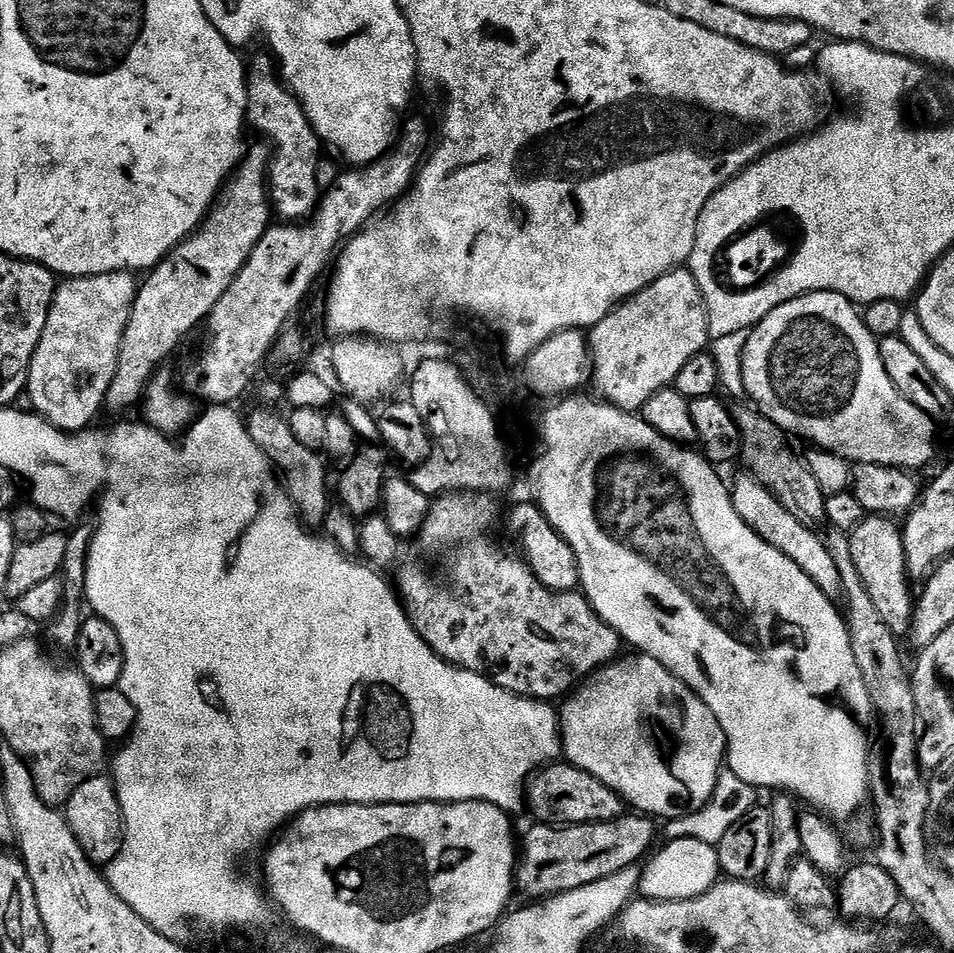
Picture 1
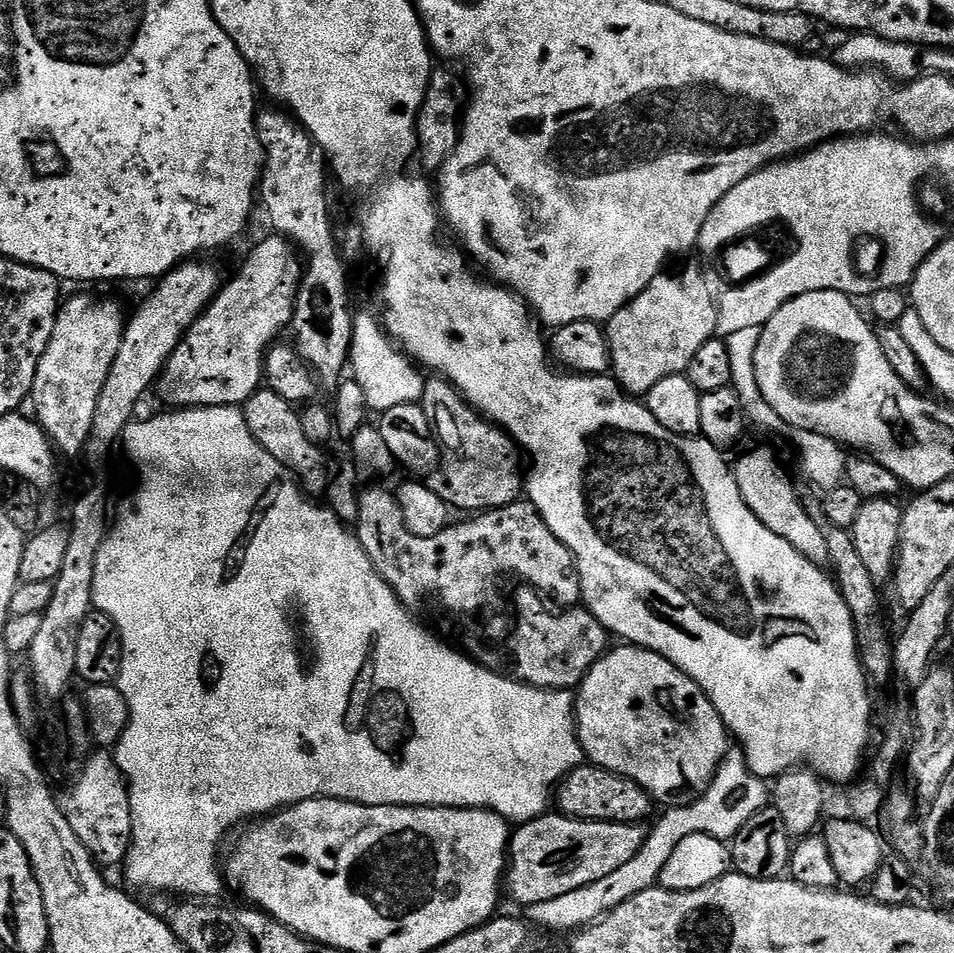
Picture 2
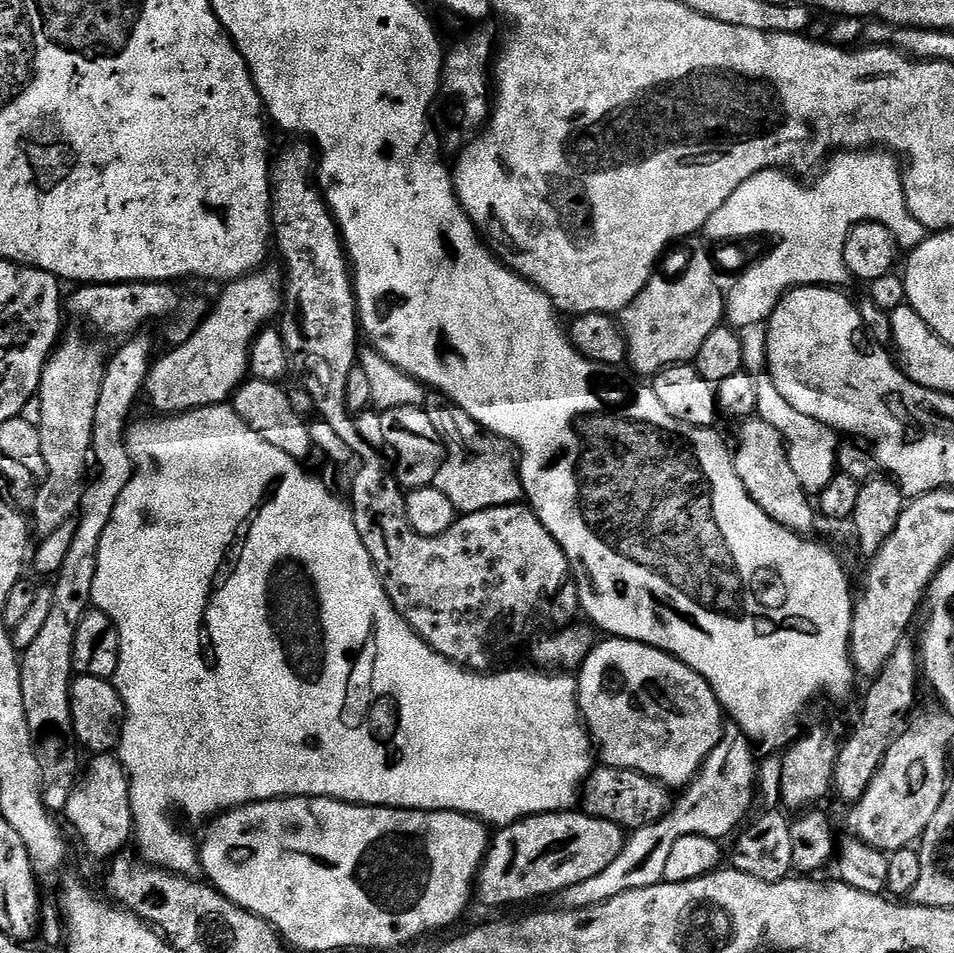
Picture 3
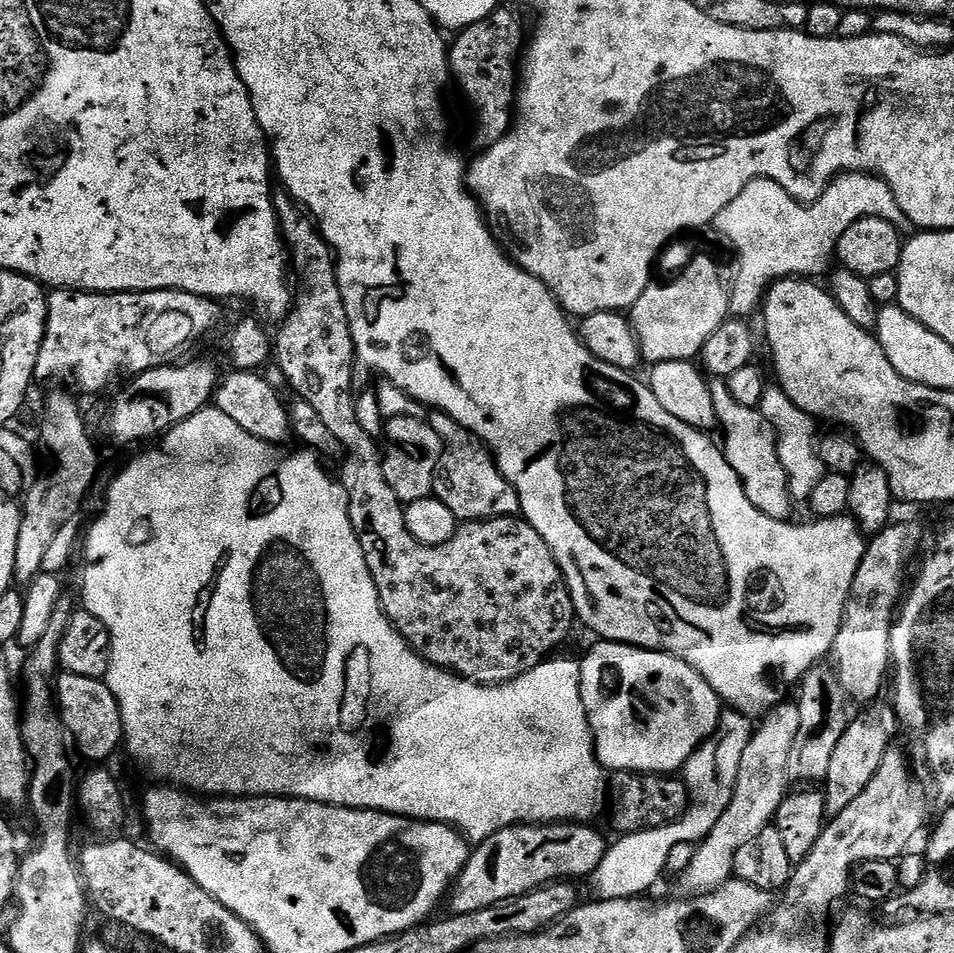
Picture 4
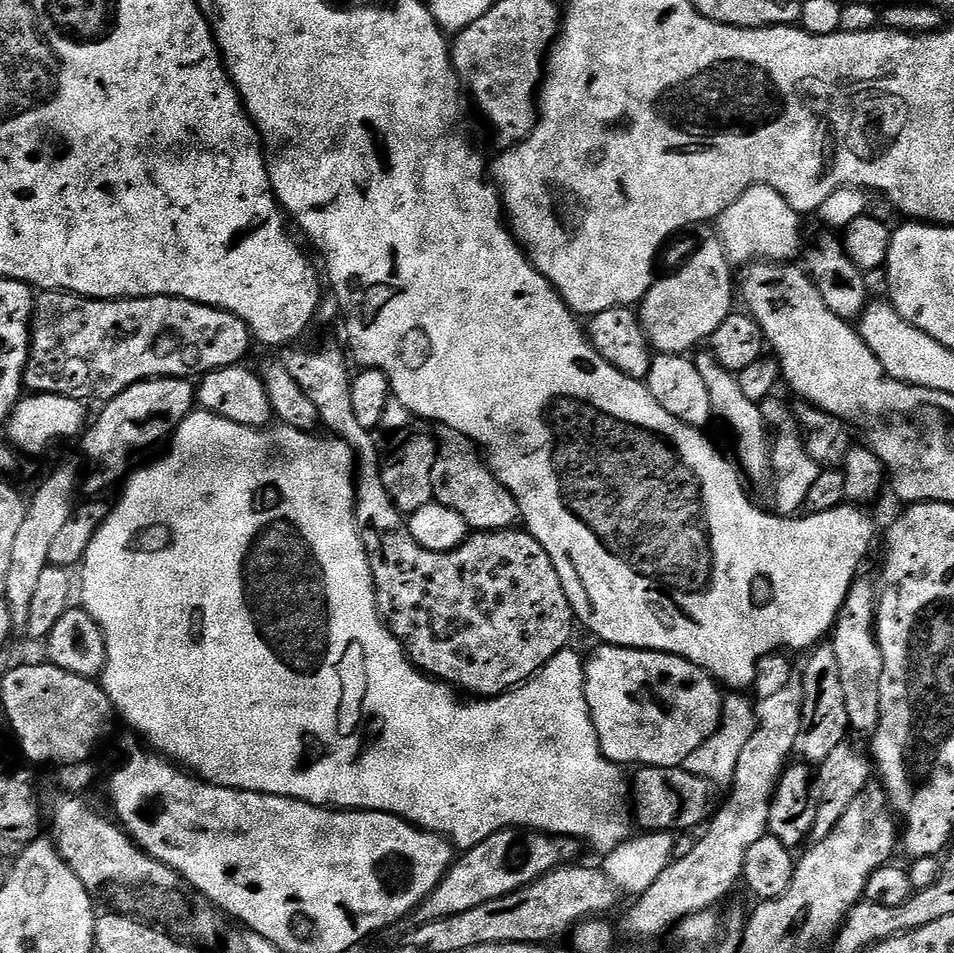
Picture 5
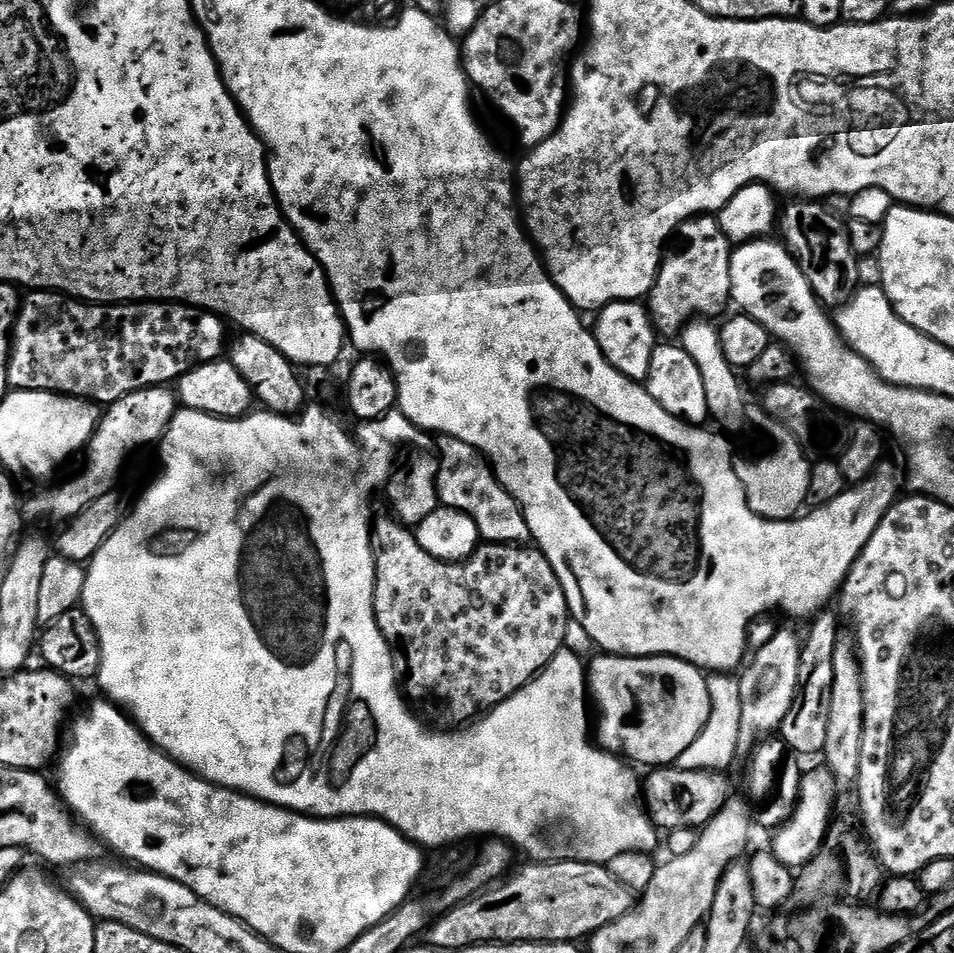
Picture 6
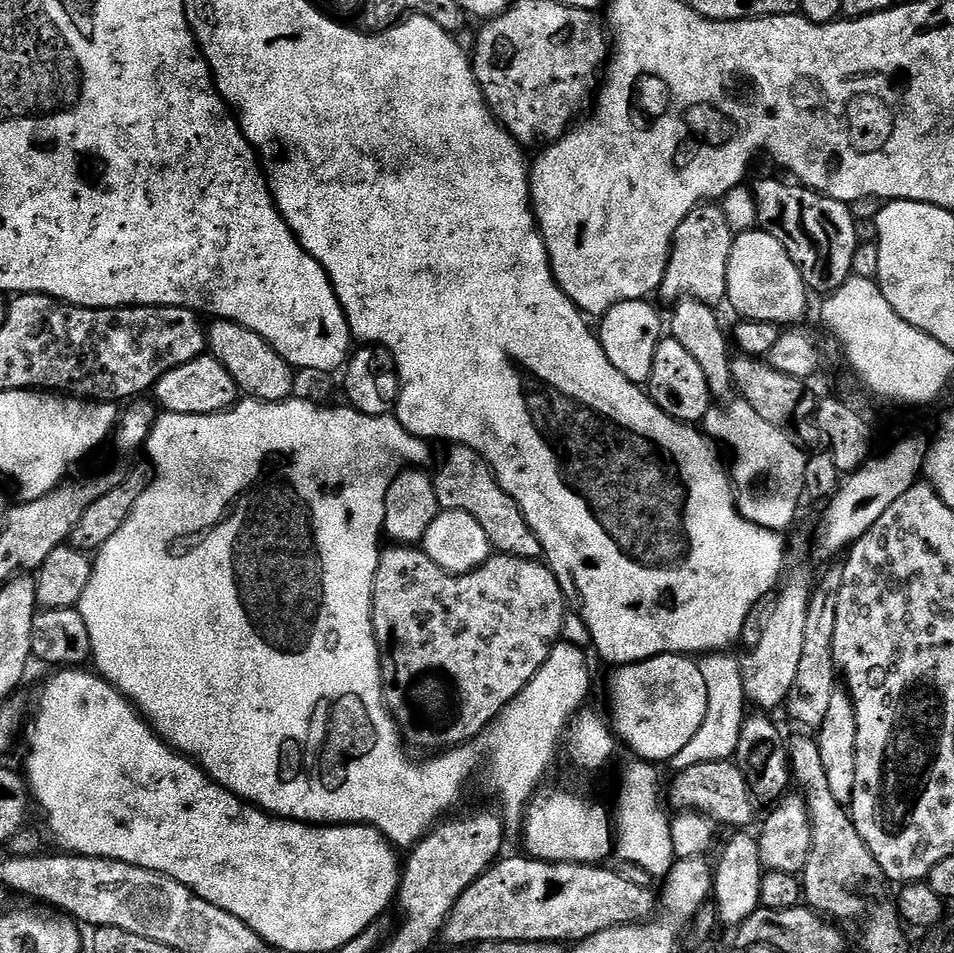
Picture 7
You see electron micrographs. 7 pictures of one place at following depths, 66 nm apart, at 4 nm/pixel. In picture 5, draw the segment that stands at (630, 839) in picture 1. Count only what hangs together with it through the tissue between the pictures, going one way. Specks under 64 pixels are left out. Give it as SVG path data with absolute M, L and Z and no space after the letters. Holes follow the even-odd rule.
M516 830L495 832L478 846L467 849L461 855L464 857L461 860L459 857L453 863L436 889L412 912L411 923L418 925L438 922L442 918L474 910L474 906L482 906L482 902L490 902L494 898L517 892L546 873L553 872L555 868L571 865L579 857L576 855L580 848L581 841L570 836L549 836L547 832L531 830L523 834Z

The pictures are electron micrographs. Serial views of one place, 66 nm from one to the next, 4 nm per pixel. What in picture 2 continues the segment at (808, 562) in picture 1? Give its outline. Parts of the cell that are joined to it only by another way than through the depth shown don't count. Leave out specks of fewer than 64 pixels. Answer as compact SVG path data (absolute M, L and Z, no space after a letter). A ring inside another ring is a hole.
M756 448L753 452L746 453L734 464L734 475L746 506L752 511L754 518L758 518L762 526L766 526L766 530L774 530L774 534L786 538L786 542L790 542L790 546L794 546L798 554L810 558L810 562L821 566L829 563L822 528L810 518L805 502L800 501L795 486L788 481L770 449Z

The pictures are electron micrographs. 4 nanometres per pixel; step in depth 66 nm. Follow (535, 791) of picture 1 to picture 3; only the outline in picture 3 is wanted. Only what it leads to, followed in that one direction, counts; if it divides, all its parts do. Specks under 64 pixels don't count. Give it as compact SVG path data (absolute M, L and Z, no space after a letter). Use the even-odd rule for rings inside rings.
M593 767L592 773L582 785L582 811L587 816L597 816L606 822L614 822L625 830L657 824L672 811L673 803L674 796L667 784L625 768Z

